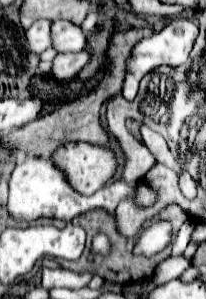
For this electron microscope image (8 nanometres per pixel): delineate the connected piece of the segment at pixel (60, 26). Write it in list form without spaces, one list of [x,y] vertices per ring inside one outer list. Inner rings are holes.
[[[54,21],[54,49],[58,53],[64,53],[64,51],[82,51],[86,49],[86,41],[88,41],[88,33],[78,27],[78,25],[72,25],[70,21]]]

